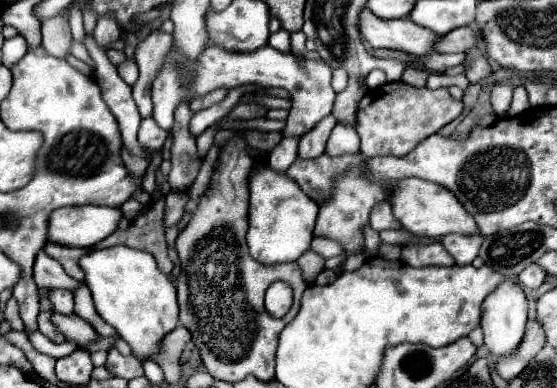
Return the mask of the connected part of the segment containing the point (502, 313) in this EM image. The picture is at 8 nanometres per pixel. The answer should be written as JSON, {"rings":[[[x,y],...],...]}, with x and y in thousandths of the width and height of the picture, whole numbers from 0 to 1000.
{"rings":[[[907,716],[907,727],[896,732],[896,742],[889,742],[889,753],[874,763],[874,773],[867,773],[864,794],[864,845],[871,856],[871,892],[878,897],[878,907],[889,923],[921,912],[943,861],[943,830],[946,830],[943,758],[925,716]]]}

